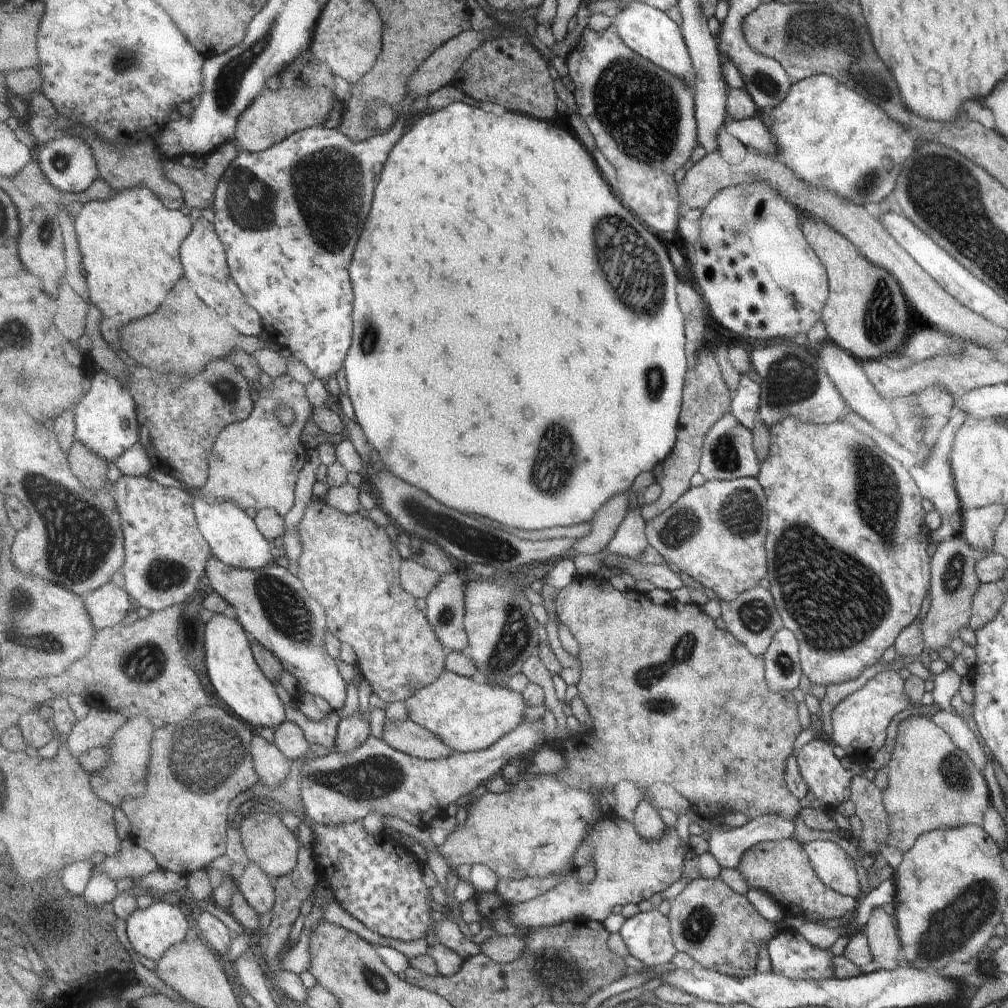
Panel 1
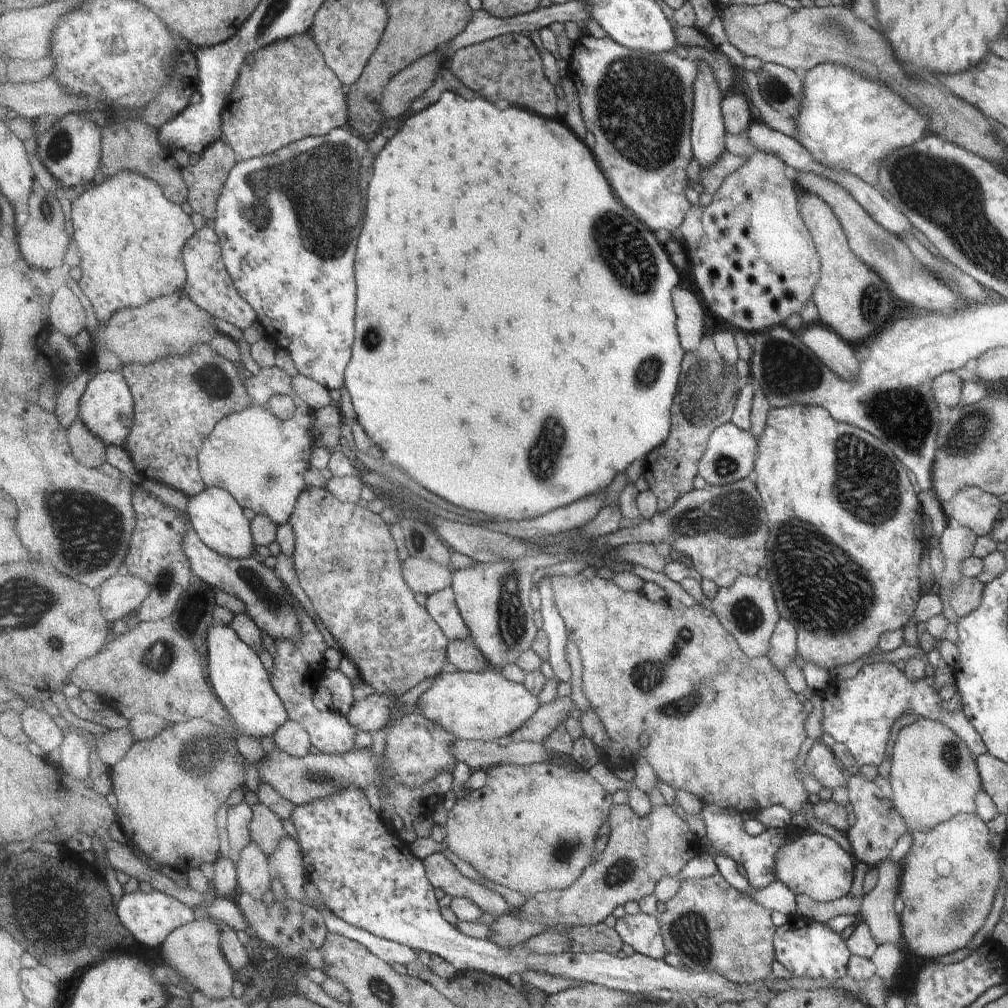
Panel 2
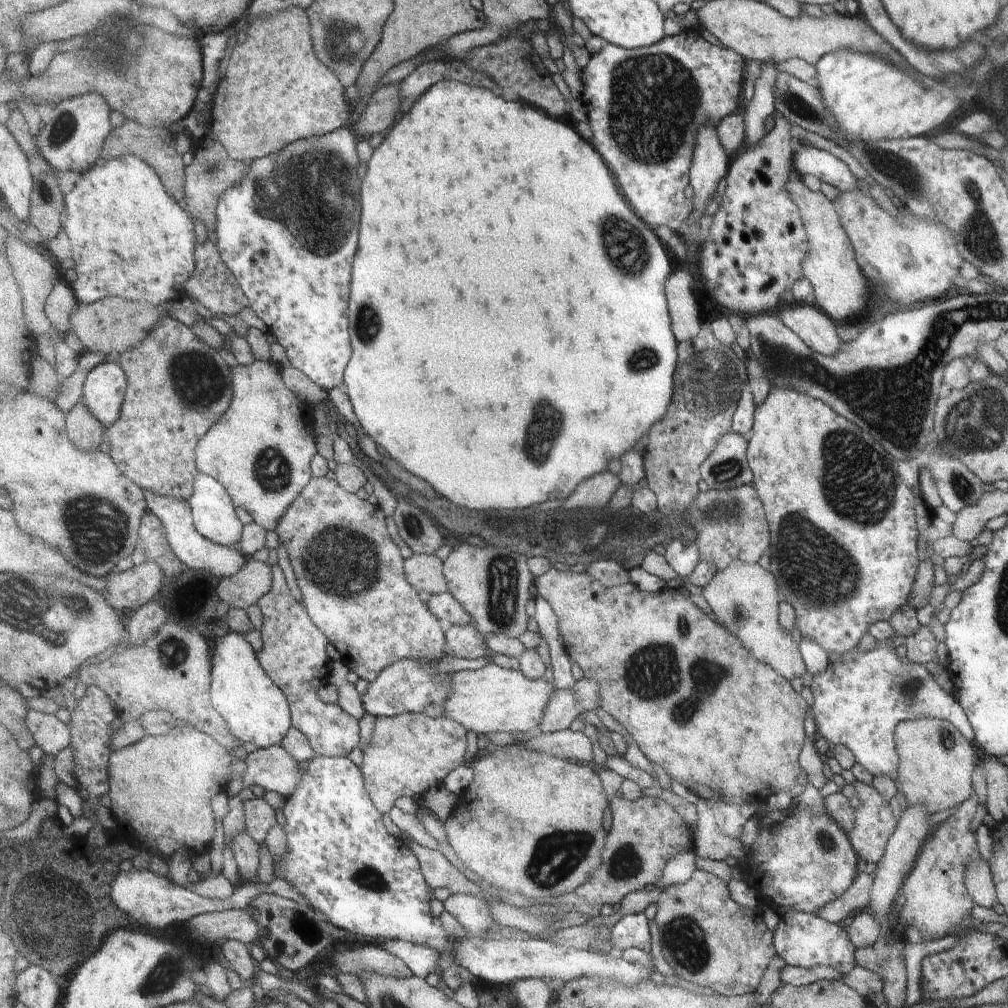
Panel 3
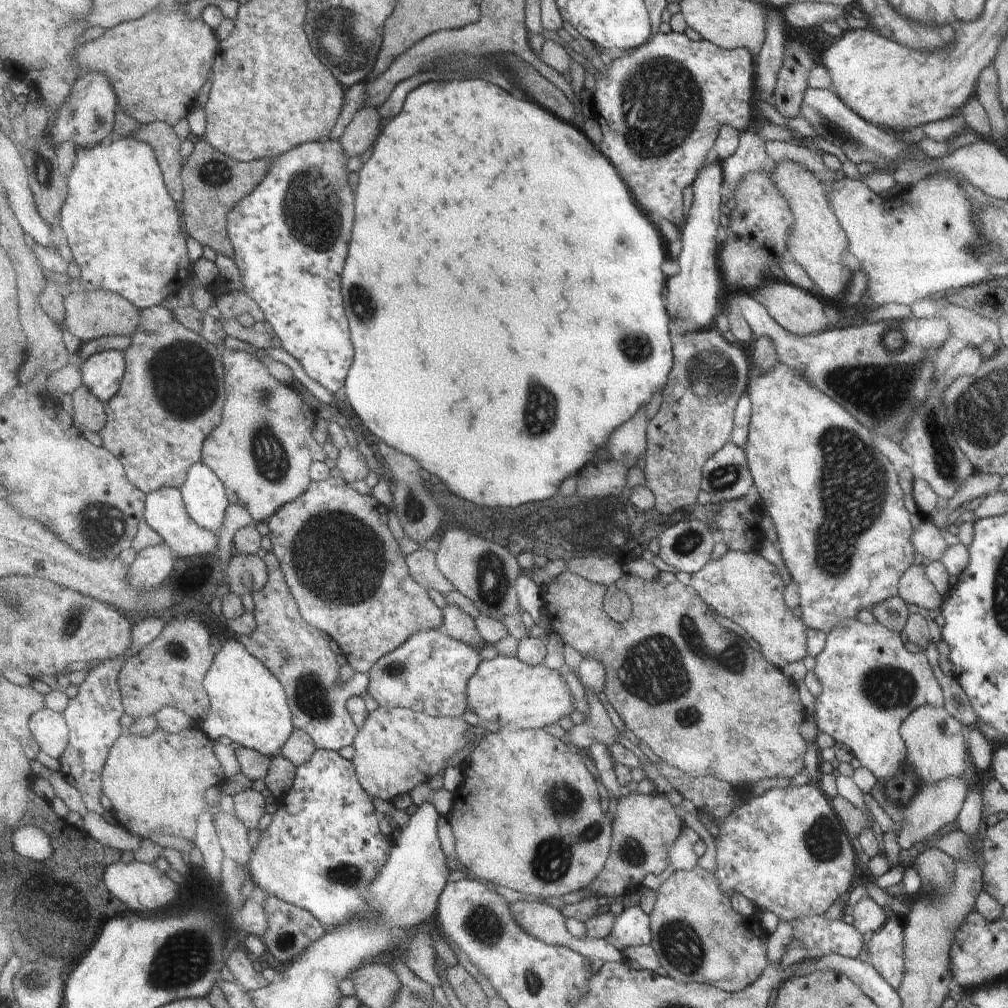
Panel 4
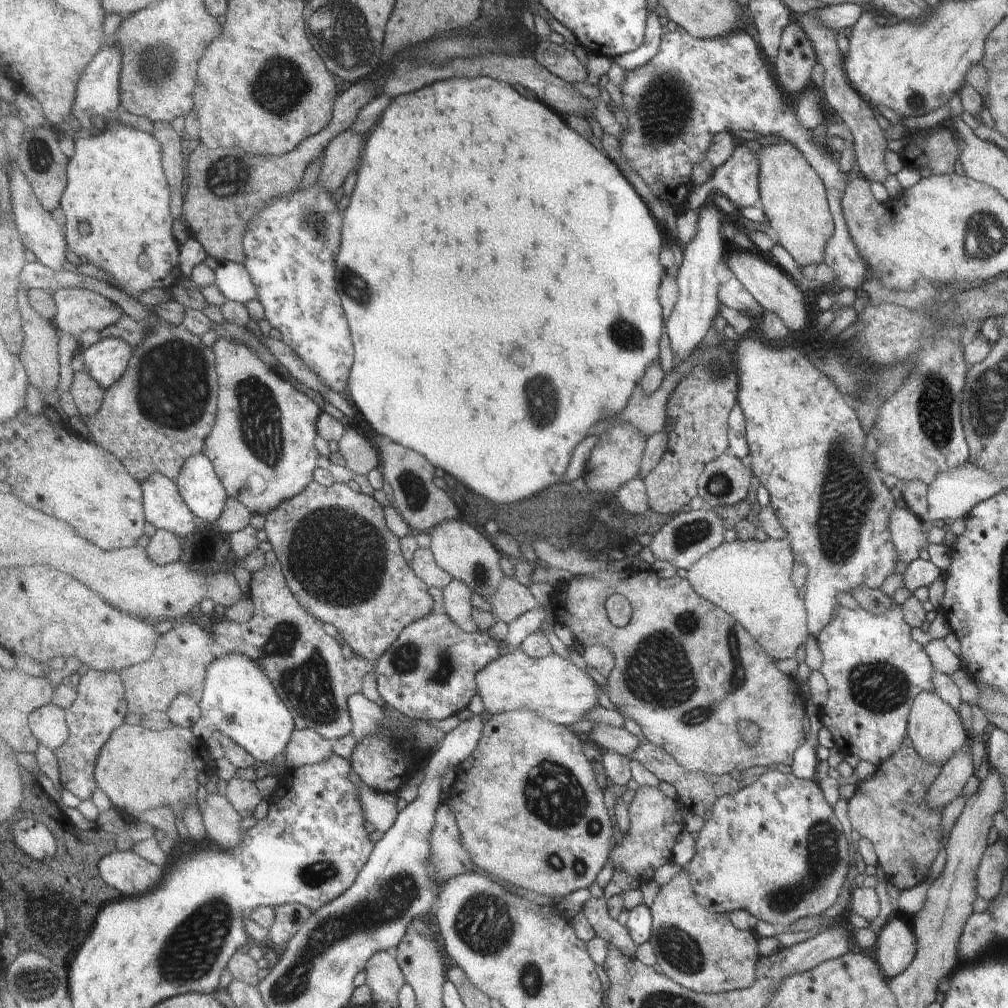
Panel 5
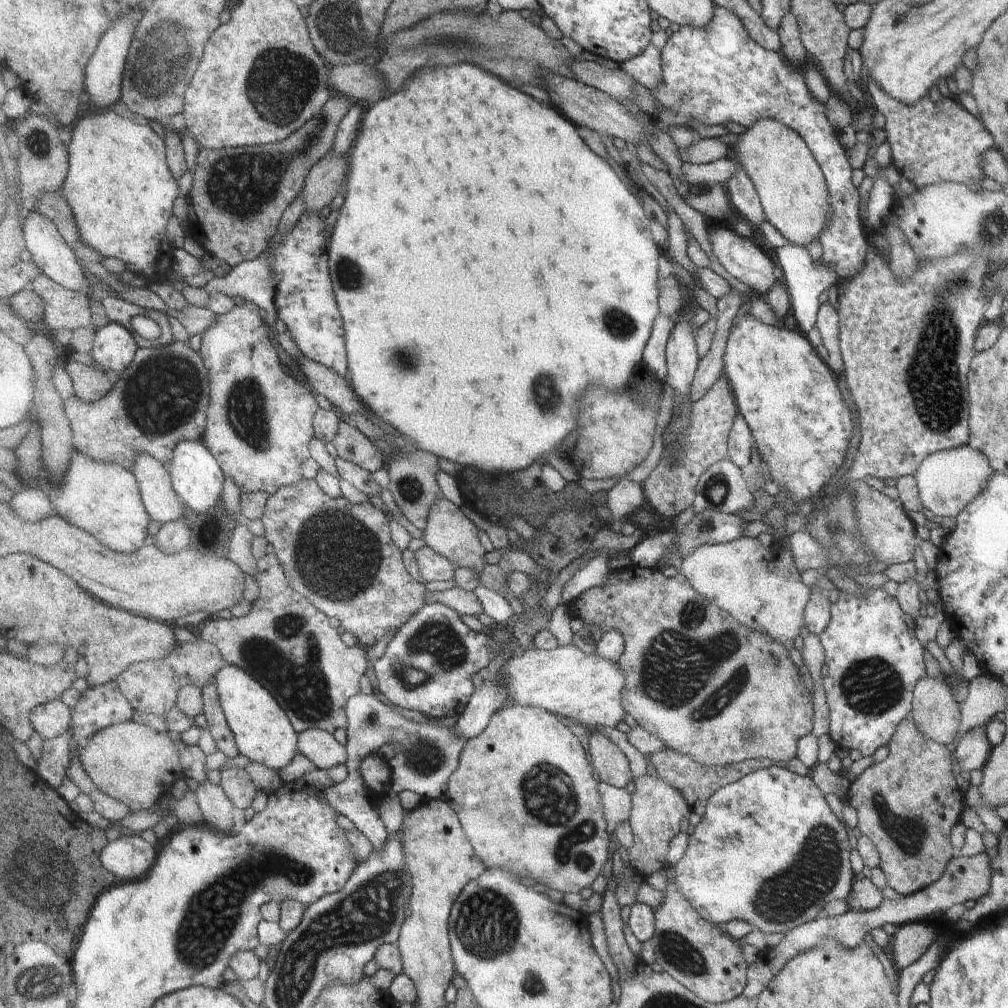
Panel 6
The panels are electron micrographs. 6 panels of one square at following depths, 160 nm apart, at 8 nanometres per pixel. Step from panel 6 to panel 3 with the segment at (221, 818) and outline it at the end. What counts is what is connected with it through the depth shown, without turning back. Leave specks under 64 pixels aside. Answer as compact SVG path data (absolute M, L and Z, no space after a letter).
M247 832L232 840L228 849L234 852L243 881L257 880L259 870L259 843Z

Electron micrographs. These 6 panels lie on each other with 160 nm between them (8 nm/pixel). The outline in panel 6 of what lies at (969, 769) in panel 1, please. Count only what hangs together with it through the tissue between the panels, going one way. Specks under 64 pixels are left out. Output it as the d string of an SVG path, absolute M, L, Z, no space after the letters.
M927 676L920 678L915 681L912 690L909 719L926 739L940 745L954 741L960 725L960 705L951 690L952 687L944 676L940 680Z

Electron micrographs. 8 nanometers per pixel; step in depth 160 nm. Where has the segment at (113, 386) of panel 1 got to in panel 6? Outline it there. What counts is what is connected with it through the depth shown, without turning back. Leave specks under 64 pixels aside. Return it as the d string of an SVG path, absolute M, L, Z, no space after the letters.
M109 322L95 332L91 354L96 364L112 377L119 377L135 360L139 346L135 333L121 323Z

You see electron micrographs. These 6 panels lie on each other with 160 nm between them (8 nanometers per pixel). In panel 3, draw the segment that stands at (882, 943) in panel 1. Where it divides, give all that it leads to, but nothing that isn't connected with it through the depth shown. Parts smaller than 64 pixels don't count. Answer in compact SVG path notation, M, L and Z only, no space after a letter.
M922 805L907 806L902 810L902 813L896 824L895 832L889 837L886 842L883 854L876 863L874 871L873 884L871 885L869 902L866 908L867 912L880 924L881 928L886 931L887 912L889 912L889 904L894 900L894 897L899 894L900 886L904 881L906 874L911 870L915 855L919 850L922 840L932 830L928 826L929 815L926 814Z

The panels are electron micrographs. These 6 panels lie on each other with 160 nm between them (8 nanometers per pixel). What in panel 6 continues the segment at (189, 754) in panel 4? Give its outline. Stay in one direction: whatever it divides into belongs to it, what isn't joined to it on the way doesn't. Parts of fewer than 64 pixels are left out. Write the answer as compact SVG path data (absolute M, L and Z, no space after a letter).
M127 721L126 723L117 723L110 727L100 730L92 735L89 744L79 752L82 768L92 779L92 782L104 793L120 800L133 811L149 811L153 809L163 796L167 794L171 786L177 782L177 779L183 778L183 764L179 760L181 752L173 738L166 731L157 730L145 724Z

